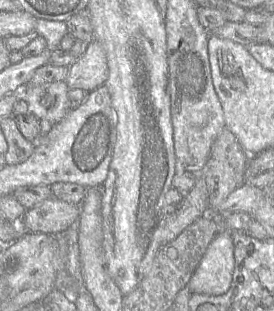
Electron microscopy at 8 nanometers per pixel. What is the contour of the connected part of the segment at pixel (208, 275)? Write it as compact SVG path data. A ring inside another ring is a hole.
M221 230L212 239L187 286L191 293L222 295L228 291L234 270L231 232Z

